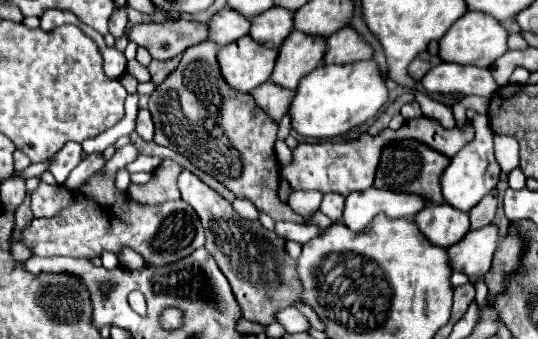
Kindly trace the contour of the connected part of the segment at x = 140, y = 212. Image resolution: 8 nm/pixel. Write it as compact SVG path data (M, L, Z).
M127 144L123 148L119 148L113 158L105 164L101 174L91 176L87 182L83 182L77 190L73 190L73 200L71 204L61 210L59 214L51 216L51 218L33 218L31 224L25 230L25 242L27 246L33 250L35 256L71 256L71 258L97 258L101 256L103 250L109 250L113 254L119 254L123 248L131 248L137 254L143 256L145 264L151 266L163 266L163 264L171 264L175 260L181 260L189 254L193 254L197 248L205 246L205 232L203 226L199 222L197 212L183 200L171 200L171 202L163 202L163 204L155 204L155 206L147 206L147 204L139 204L135 200L129 198L127 192L121 192L115 188L115 174L119 168L123 168L125 164L133 162L137 158L137 150L133 144Z

